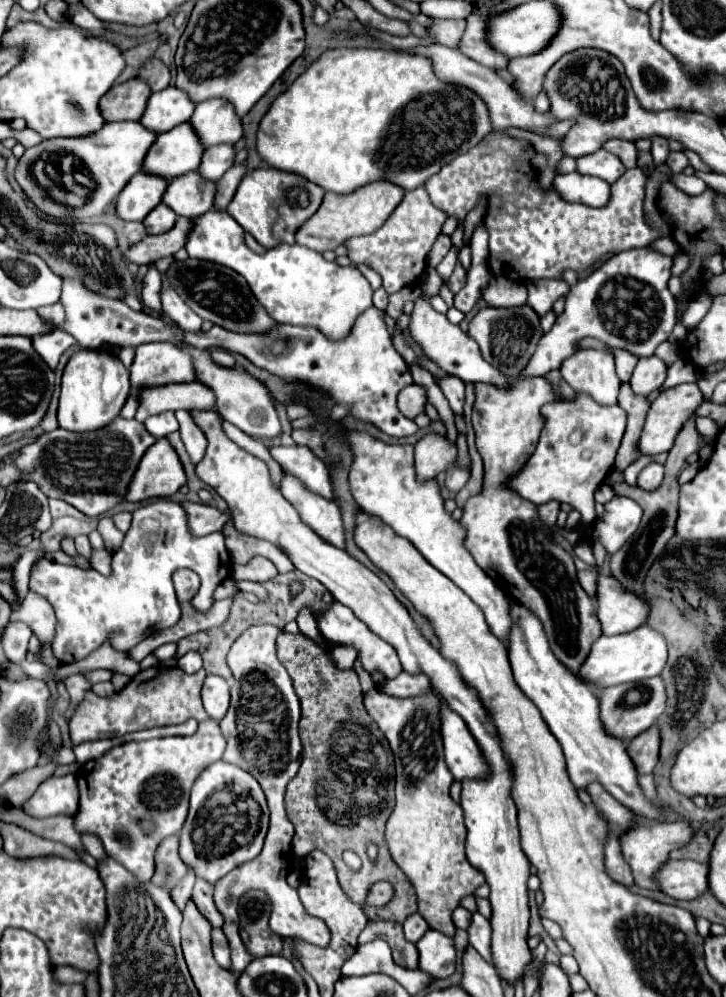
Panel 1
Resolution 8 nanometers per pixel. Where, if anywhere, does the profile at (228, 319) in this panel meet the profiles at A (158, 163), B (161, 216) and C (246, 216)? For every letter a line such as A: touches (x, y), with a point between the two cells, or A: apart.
A: apart
B: apart
C: apart

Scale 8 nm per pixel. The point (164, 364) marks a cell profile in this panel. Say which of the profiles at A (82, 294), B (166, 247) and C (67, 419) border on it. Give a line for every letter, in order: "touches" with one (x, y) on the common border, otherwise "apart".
A: touches (154, 341)
B: apart
C: touches (129, 378)

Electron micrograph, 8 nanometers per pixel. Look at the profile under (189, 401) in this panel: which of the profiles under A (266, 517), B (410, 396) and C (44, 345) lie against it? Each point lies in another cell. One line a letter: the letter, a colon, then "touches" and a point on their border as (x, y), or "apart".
A: touches (202, 410)
B: apart
C: apart

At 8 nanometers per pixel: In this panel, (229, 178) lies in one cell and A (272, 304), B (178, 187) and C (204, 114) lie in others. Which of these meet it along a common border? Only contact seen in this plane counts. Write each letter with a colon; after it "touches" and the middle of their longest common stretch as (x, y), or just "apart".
A: touches (219, 209)
B: touches (214, 195)
C: apart

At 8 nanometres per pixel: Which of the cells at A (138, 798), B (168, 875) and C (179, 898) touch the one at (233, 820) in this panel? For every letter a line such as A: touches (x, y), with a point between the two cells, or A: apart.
A: touches (190, 792)
B: touches (179, 855)
C: touches (193, 872)

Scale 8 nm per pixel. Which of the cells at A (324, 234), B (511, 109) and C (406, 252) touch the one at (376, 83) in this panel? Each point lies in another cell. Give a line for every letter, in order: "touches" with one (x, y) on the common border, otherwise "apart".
A: touches (365, 185)
B: touches (455, 85)
C: touches (414, 189)

